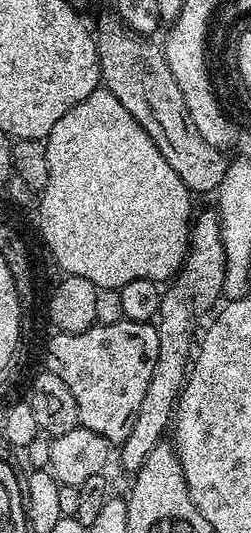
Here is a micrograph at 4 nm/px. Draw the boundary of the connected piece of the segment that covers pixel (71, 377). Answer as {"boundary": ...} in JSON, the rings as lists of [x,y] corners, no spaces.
{"boundary":[[[127,322],[95,325],[79,334],[51,333],[46,346],[45,369],[68,384],[76,399],[81,429],[104,436],[111,444],[120,444],[132,432],[156,356],[160,352],[158,328],[154,322]]]}

